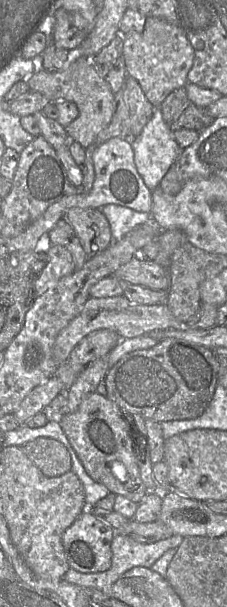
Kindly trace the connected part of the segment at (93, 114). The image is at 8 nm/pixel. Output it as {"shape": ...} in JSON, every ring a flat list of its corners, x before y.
{"shape":[[75,54,75,58,62,71,52,73,37,68,37,71,26,79,30,90,43,94,51,102,66,100,76,103,79,115,65,130,69,141,78,142,85,149,91,146,99,133,110,124,114,113,115,94,105,78,97,72,92,58,76,58]]}

